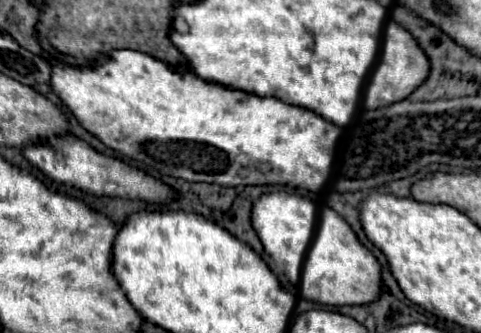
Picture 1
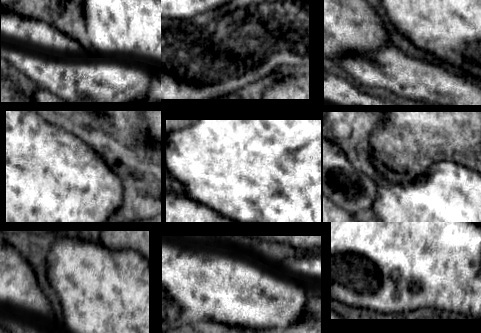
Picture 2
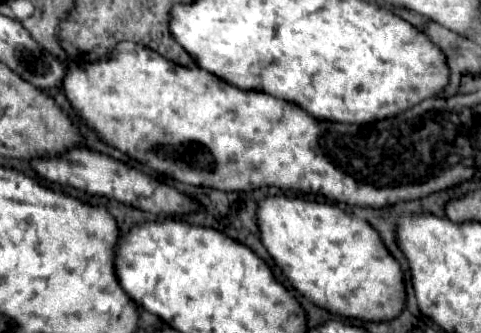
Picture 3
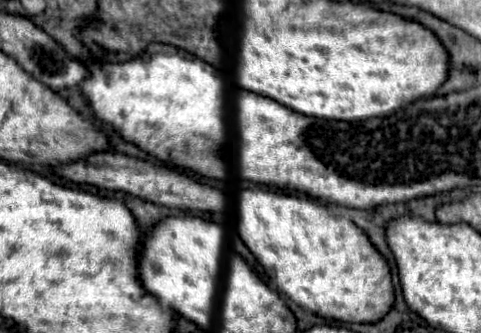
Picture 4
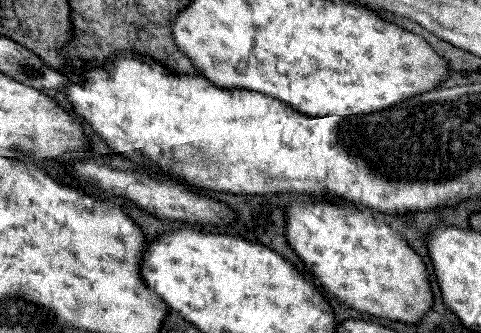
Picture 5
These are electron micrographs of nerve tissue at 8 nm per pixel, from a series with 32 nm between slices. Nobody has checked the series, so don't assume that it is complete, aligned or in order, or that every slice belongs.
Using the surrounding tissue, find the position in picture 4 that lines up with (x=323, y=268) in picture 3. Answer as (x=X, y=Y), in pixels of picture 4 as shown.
(x=306, y=268)

